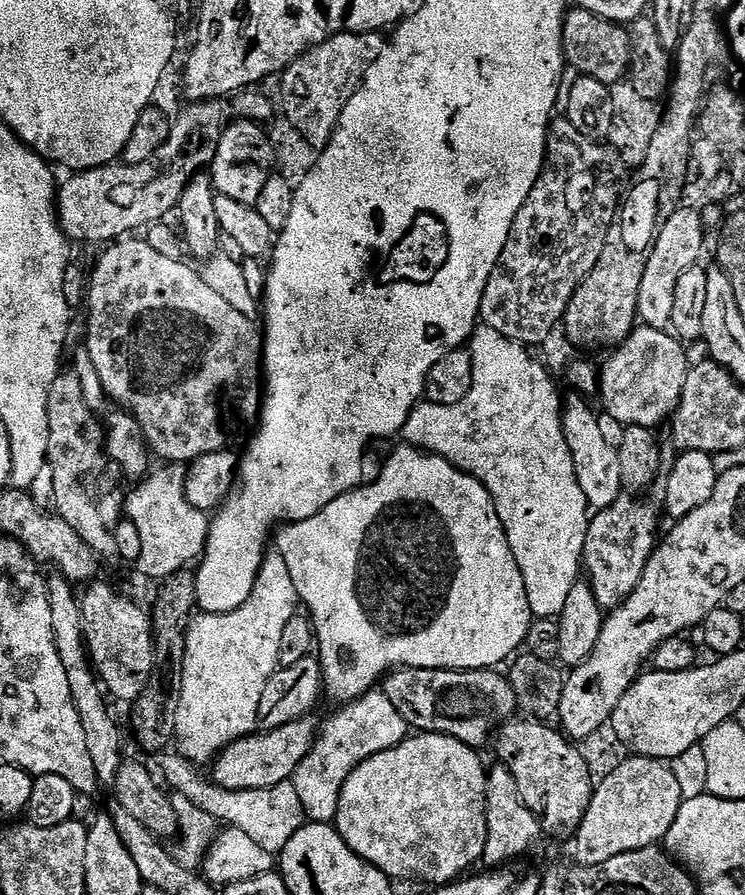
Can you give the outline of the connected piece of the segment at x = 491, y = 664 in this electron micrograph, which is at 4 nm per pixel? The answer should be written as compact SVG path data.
M403 446L388 461L385 462L384 468L379 469L378 475L371 482L365 483L363 486L355 488L352 492L346 492L343 496L339 496L334 502L330 502L321 512L314 514L314 518L306 518L305 520L297 520L295 524L285 524L275 533L274 544L286 560L287 569L290 570L290 577L294 580L294 586L297 587L299 603L306 609L307 615L311 619L312 630L315 635L315 647L318 649L318 659L320 661L320 669L324 675L323 695L328 696L332 700L337 700L337 705L343 706L351 704L366 692L371 692L383 681L384 677L389 675L393 670L402 668L459 668L467 670L470 668L486 668L495 669L496 664L500 664L504 659L515 657L521 651L522 645L528 639L528 631L531 629L534 617L530 610L530 602L526 598L526 582L522 582L522 570L518 570L518 562L514 562L514 550L510 550L510 542L504 533L502 522L498 518L498 510L496 504L490 498L490 494L482 485L480 485L474 477L469 476L467 472L462 472L456 468L449 460L444 460L440 456L433 456L427 452L422 452L418 448L411 446Z

